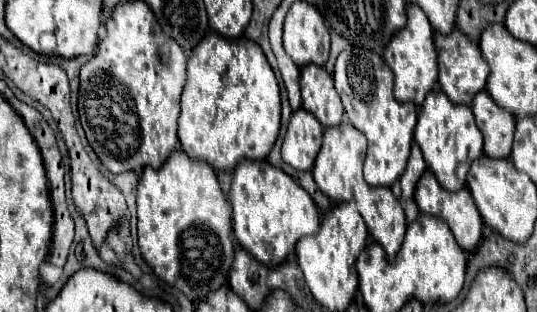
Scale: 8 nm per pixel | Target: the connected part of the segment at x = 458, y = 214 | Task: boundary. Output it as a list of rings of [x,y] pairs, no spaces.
[[[430,170],[424,172],[424,176],[420,178],[418,186],[416,186],[416,194],[414,194],[414,200],[418,204],[418,208],[426,214],[432,214],[432,216],[438,216],[440,220],[444,220],[448,224],[448,228],[452,230],[452,234],[456,236],[458,244],[462,250],[466,252],[474,252],[474,248],[480,244],[480,238],[482,238],[482,218],[480,218],[480,212],[472,200],[472,194],[468,188],[464,190],[458,190],[458,192],[448,192],[444,190],[438,180],[434,178],[434,174]]]

